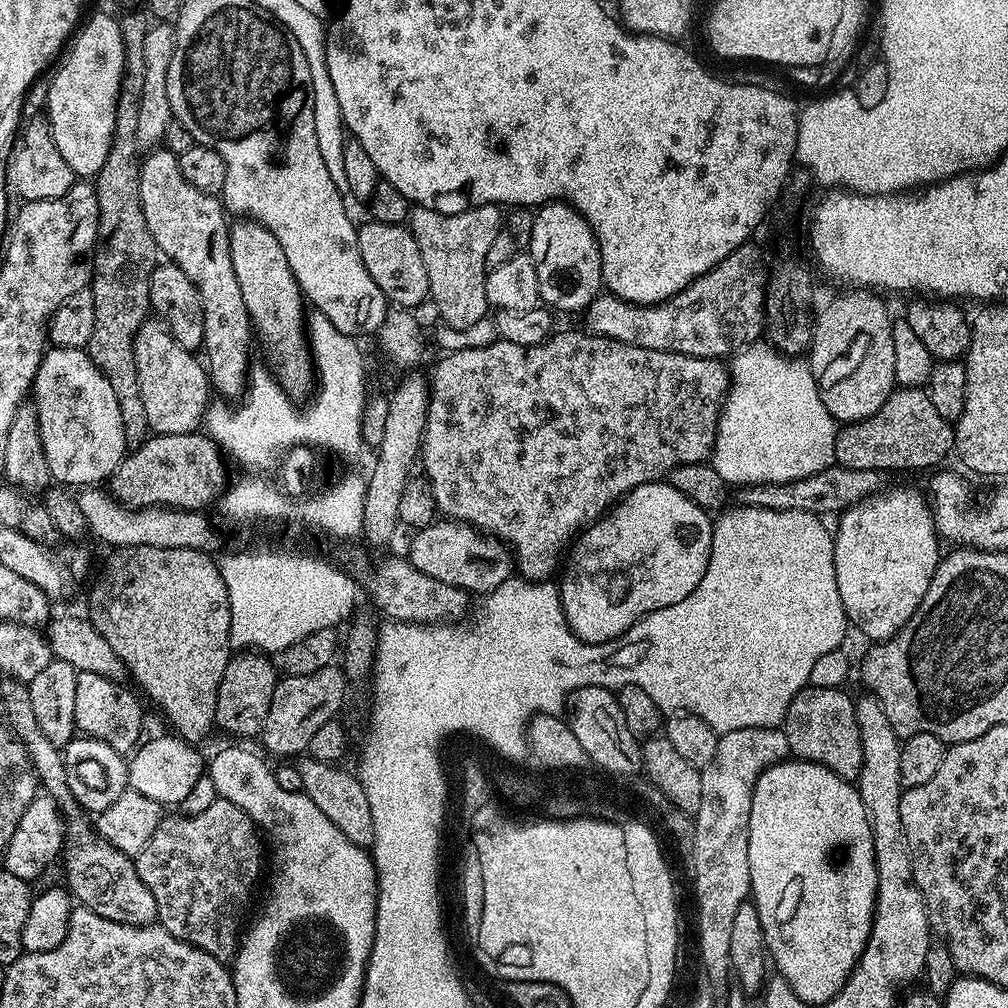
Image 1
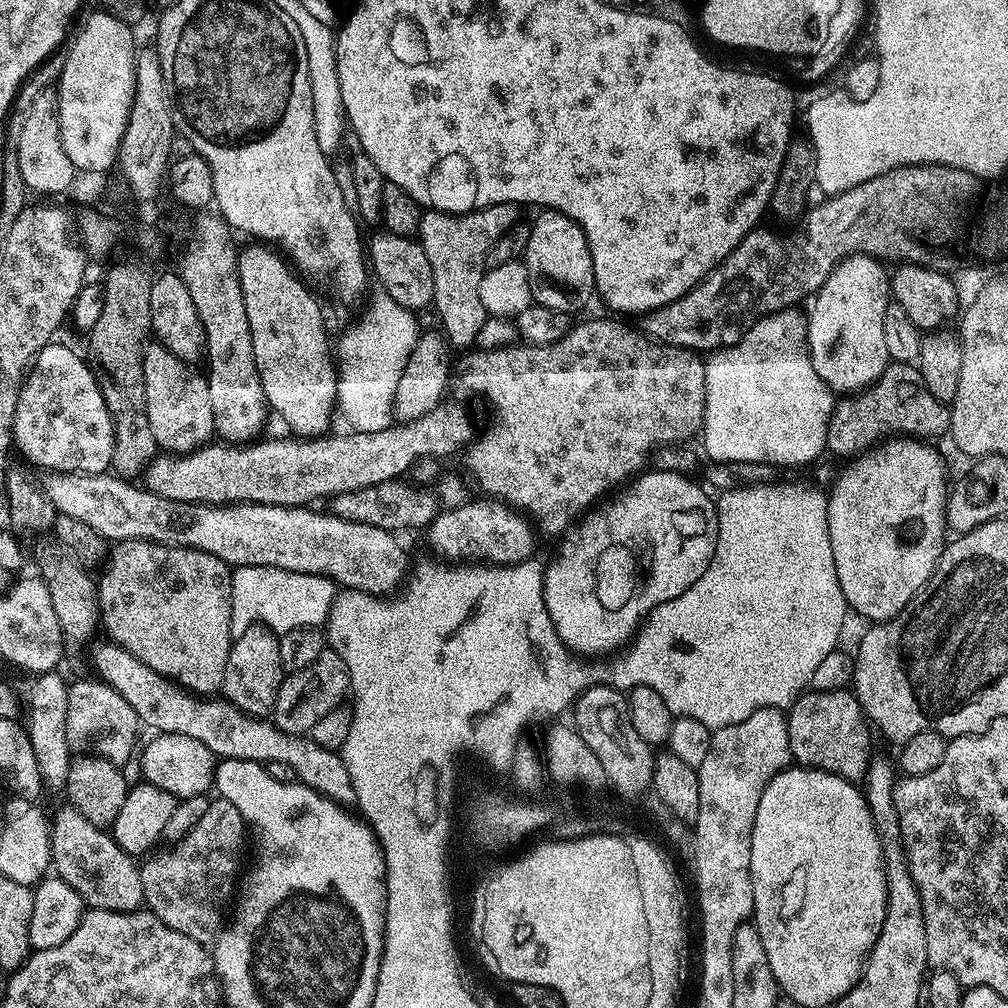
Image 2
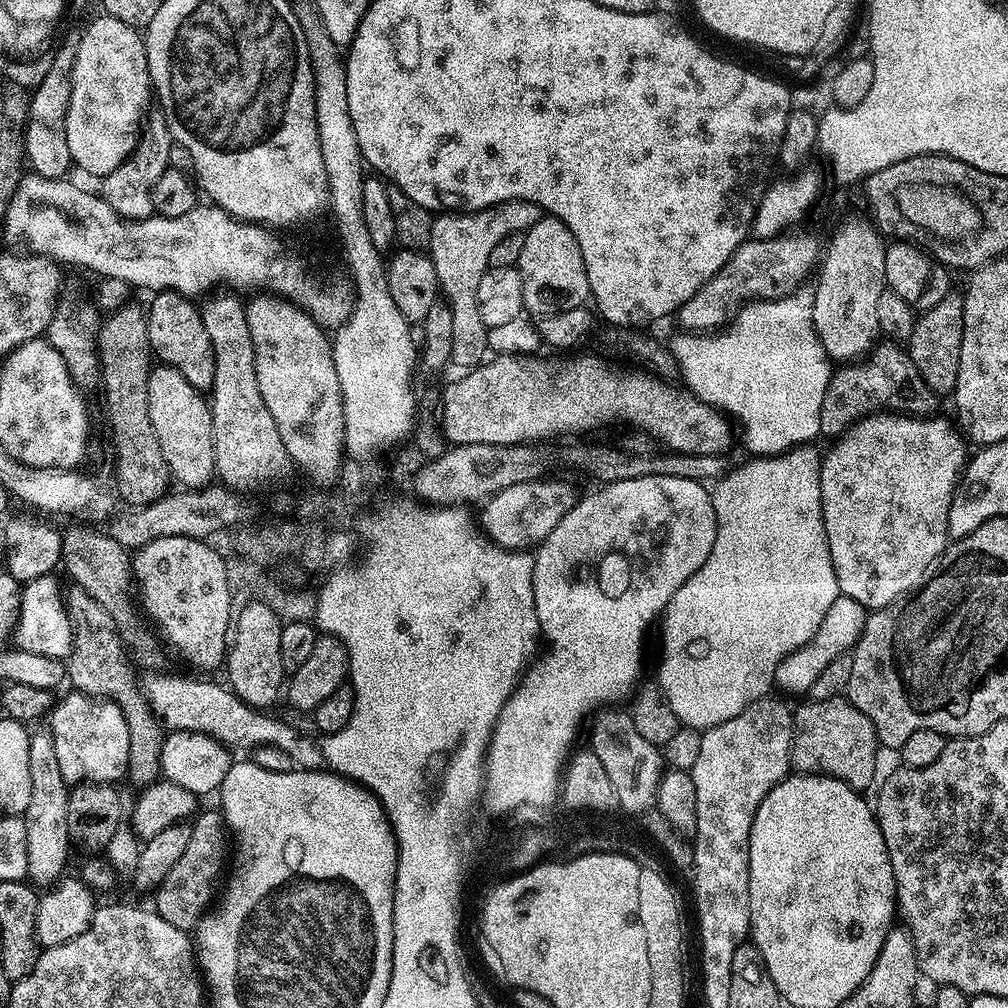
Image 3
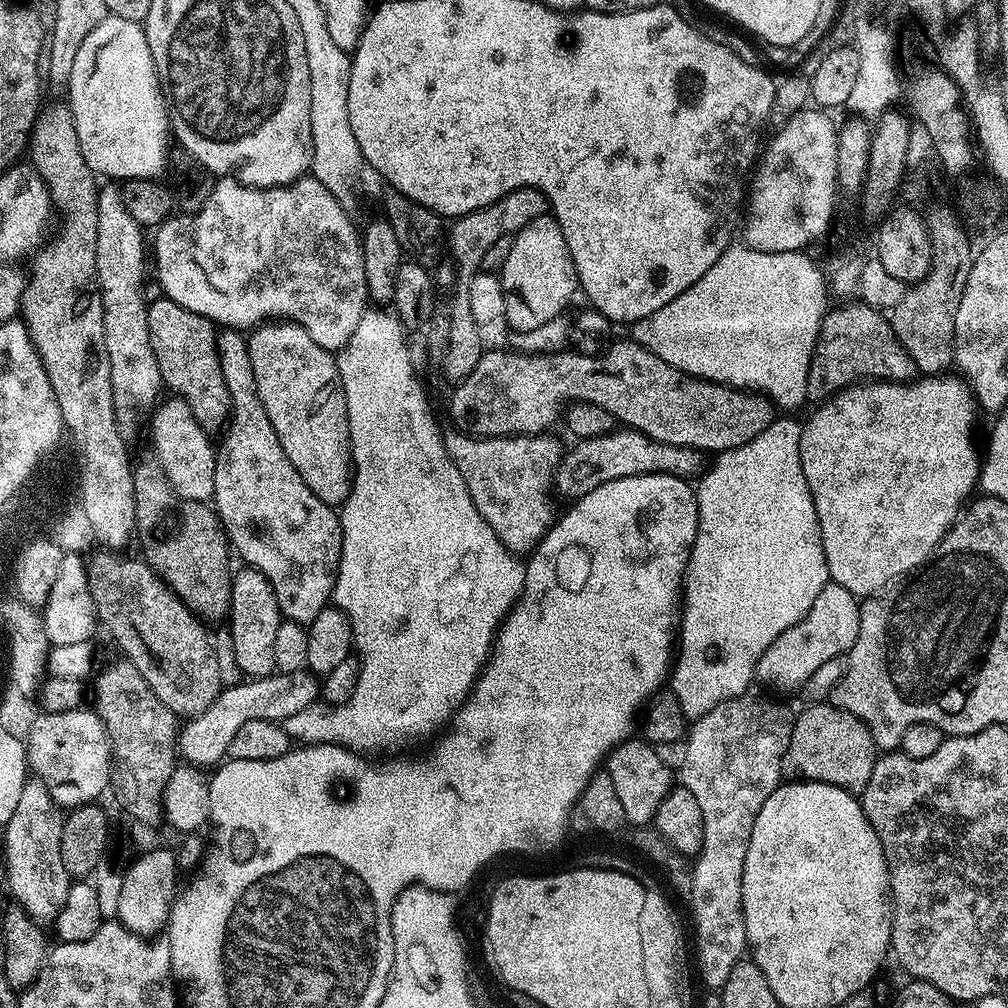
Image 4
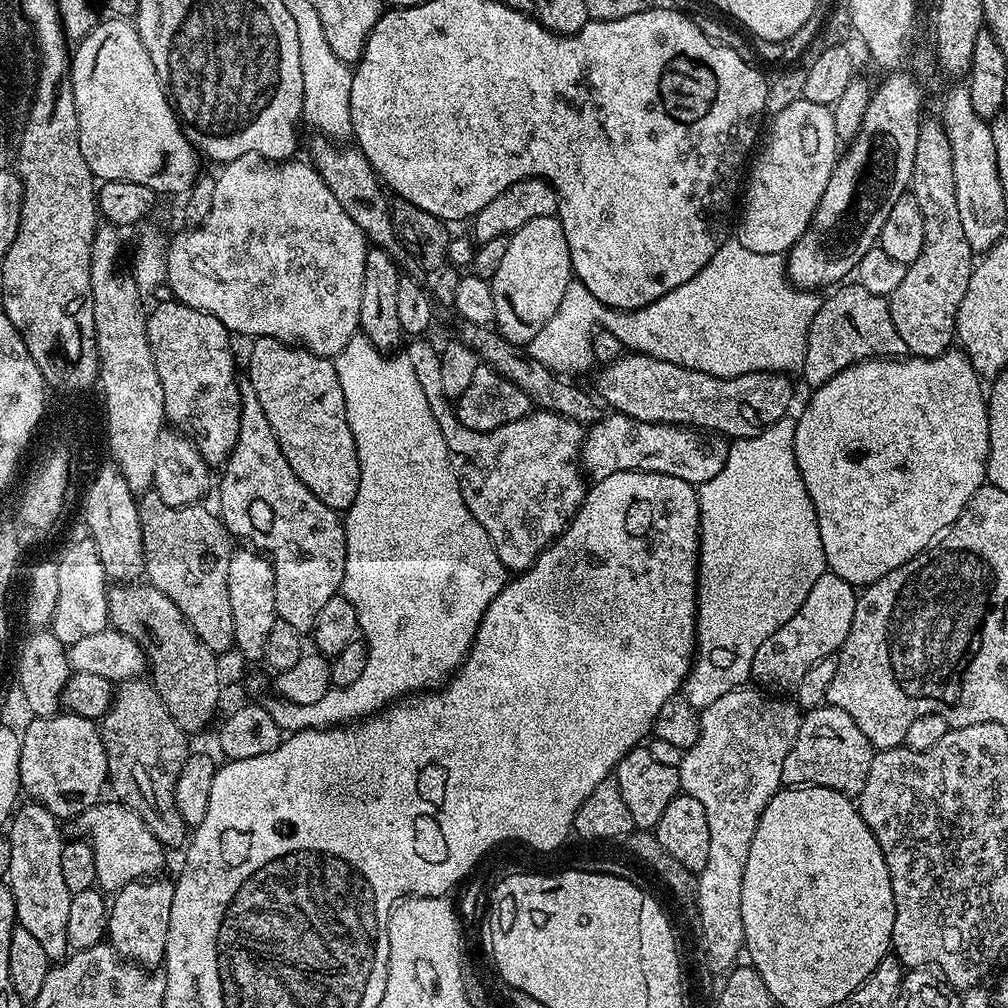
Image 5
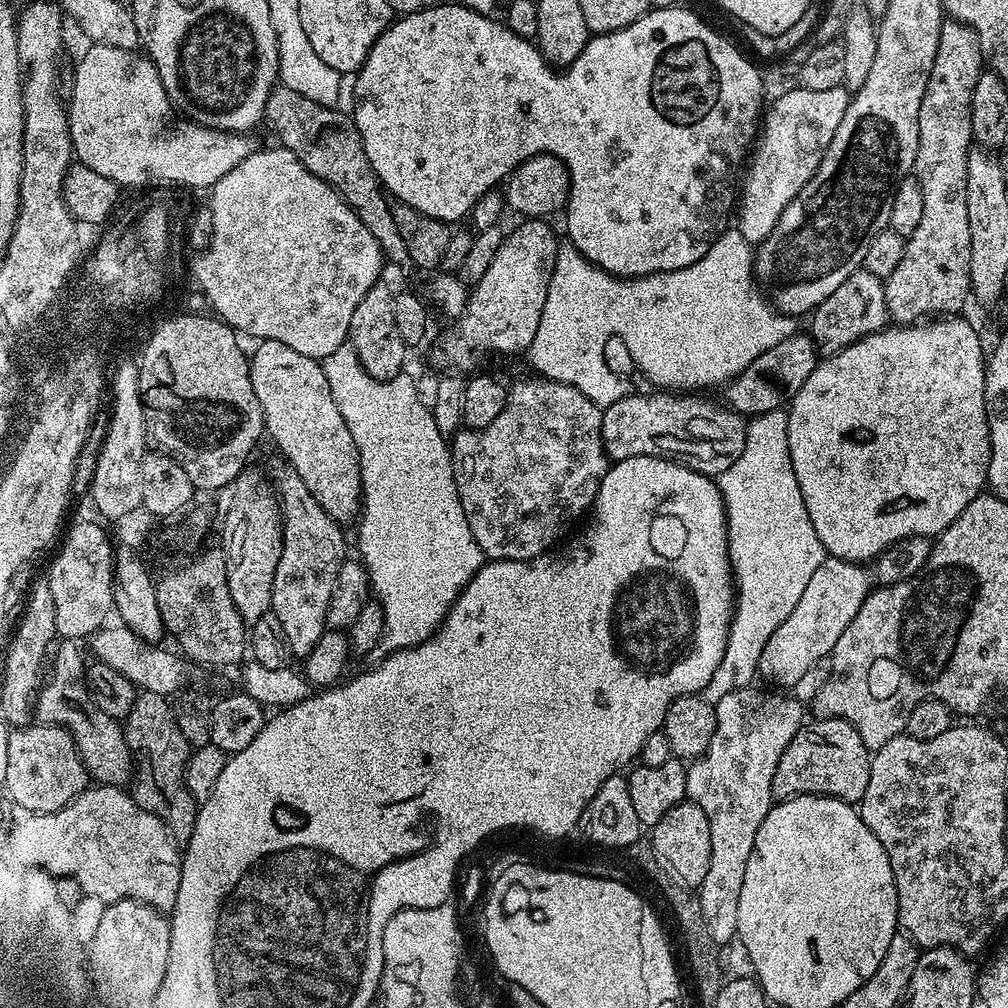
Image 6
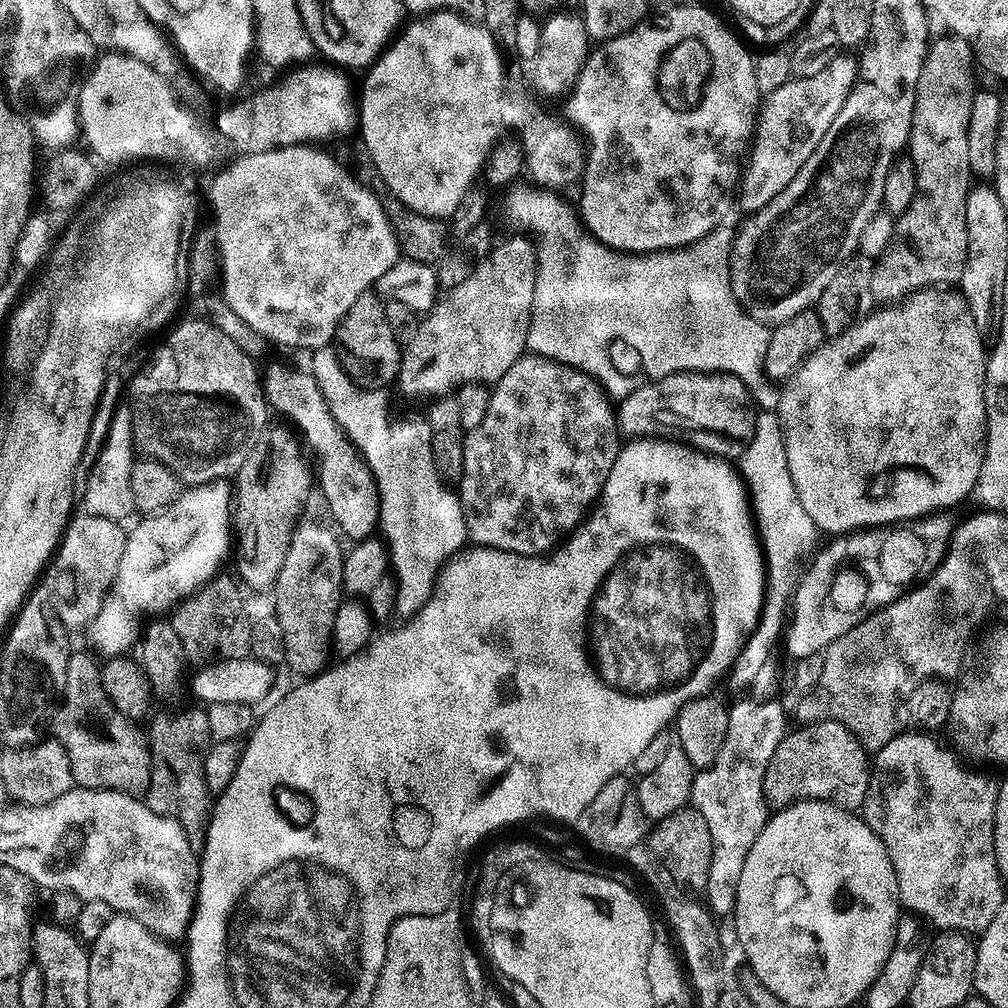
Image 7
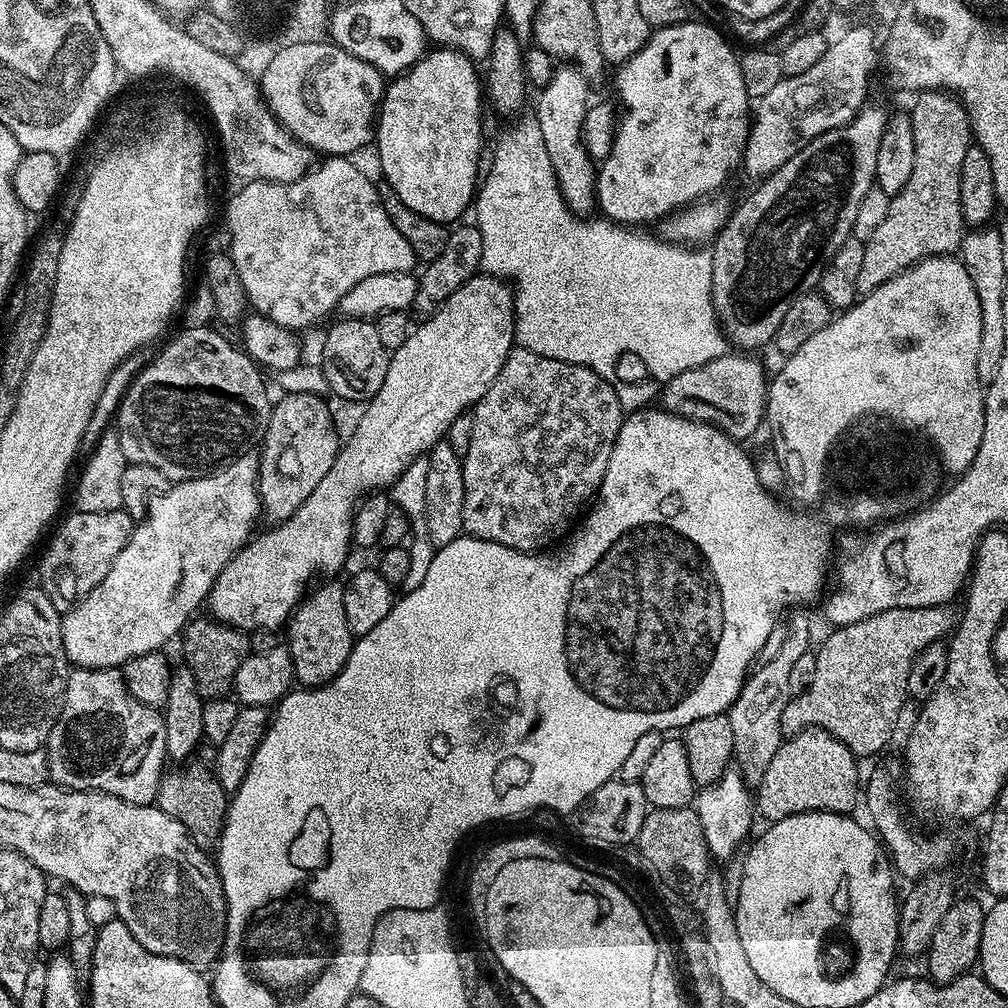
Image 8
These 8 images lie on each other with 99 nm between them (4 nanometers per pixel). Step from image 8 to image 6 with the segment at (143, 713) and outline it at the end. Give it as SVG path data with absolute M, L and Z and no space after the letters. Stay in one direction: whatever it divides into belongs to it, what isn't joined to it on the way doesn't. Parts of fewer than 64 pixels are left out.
M61 639L55 645L50 671L41 687L40 697L36 700L35 715L39 723L59 724L70 733L84 769L97 785L124 786L134 776L134 752L126 742L121 721L106 714L92 701L88 693L86 659L80 653L80 647L77 641L66 639Z

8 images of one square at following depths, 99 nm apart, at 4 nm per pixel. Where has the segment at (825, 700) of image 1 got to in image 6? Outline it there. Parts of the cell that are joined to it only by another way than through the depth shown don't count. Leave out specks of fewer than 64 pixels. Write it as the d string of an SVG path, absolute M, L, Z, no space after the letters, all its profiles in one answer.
M819 718L811 722L805 723L794 734L790 746L782 750L778 770L774 770L773 797L781 801L793 796L833 796L855 805L866 794L866 782L870 782L870 749L858 738L858 730L850 722Z

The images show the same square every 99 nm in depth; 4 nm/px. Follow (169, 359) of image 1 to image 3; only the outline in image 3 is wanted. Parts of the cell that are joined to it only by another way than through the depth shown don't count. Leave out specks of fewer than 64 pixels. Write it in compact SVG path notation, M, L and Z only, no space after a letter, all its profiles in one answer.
M168 364L153 367L148 389L150 422L154 422L154 434L158 434L158 446L162 446L162 458L166 458L166 466L173 481L188 490L199 490L211 485L216 476L216 459L209 401Z

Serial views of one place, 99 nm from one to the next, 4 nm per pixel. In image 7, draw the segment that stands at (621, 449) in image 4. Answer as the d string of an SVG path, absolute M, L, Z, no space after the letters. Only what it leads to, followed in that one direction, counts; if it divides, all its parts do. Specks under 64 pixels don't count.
M675 372L669 376L664 376L660 380L652 380L644 382L641 388L633 387L629 391L627 398L619 401L618 404L618 427L625 437L628 438L668 438L676 432L684 432L683 439L687 441L691 447L709 453L721 458L738 458L746 450L746 446L754 438L754 430L756 429L756 412L754 411L754 401L752 395L748 393L748 387L743 384L736 376L732 376L728 372Z

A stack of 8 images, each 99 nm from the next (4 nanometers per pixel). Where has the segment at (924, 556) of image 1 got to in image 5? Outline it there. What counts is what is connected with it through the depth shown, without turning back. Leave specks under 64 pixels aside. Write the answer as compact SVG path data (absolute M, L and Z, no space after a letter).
M949 350L941 356L909 355L907 358L862 360L859 364L851 364L846 370L834 374L830 382L811 393L812 397L809 398L804 413L795 417L796 429L792 449L798 462L798 470L802 474L802 482L810 494L810 502L814 502L814 514L818 518L818 534L822 534L822 550L827 571L853 586L873 584L878 582L878 578L890 574L890 570L898 570L898 566L910 562L910 558L914 558L919 552L931 548L938 538L951 528L972 495L986 483L988 475L988 402L985 385L983 388L980 384L983 384L981 376L976 373L963 351Z

